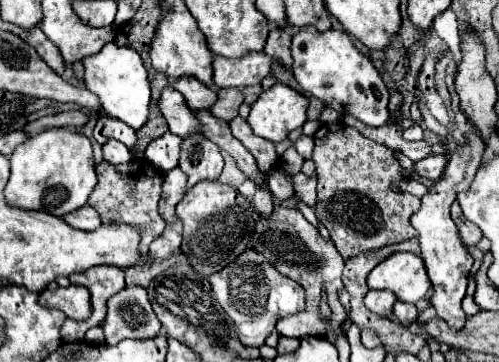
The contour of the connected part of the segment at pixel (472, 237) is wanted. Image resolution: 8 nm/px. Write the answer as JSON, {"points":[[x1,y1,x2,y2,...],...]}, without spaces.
{"points":[[454,202,450,210,452,210,452,220,456,222,456,226,458,226,458,230,460,230,462,242,464,242,466,246,470,246,470,244,478,244,478,242,480,242,480,238,482,238,480,228,476,228,470,220,466,220,466,218,464,218,464,214,462,214,462,210,460,210,460,204,458,204,458,202]]}

